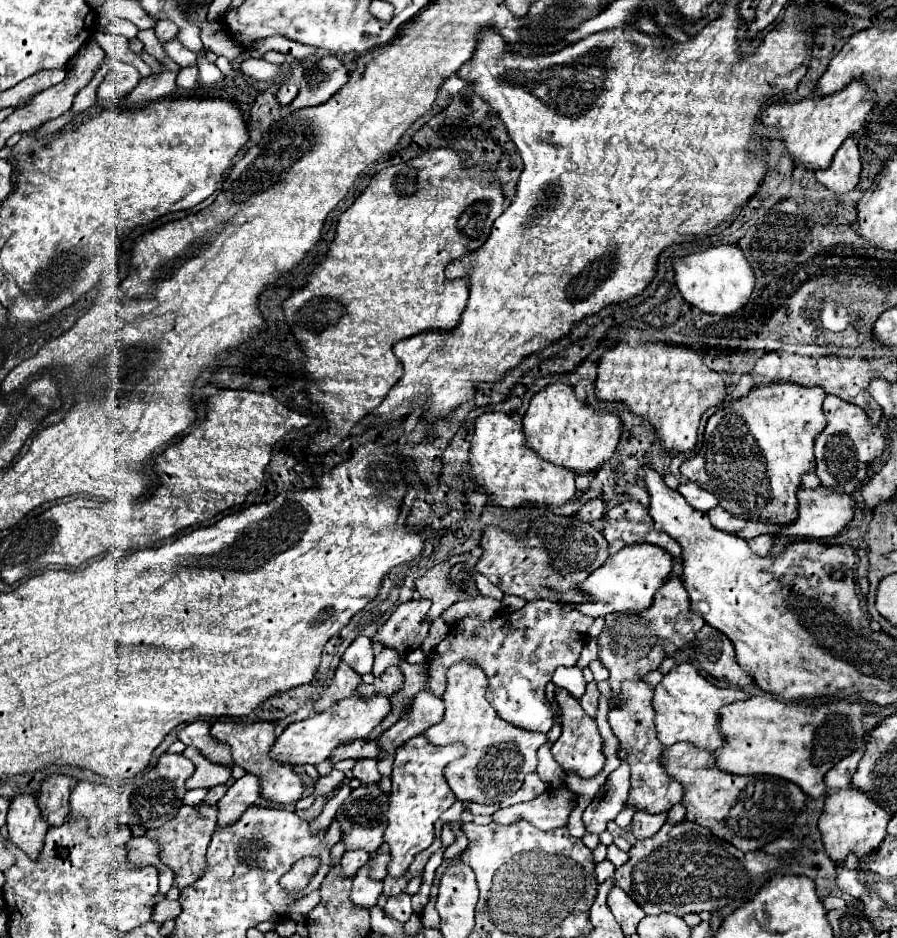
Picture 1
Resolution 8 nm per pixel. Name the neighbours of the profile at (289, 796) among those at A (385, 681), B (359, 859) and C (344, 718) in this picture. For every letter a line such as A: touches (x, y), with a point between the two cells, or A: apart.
A: apart
B: apart
C: touches (274, 760)

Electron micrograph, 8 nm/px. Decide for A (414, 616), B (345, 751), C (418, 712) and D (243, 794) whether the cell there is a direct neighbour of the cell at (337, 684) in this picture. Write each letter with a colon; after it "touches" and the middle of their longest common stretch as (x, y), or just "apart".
A: apart
B: apart
C: apart
D: apart

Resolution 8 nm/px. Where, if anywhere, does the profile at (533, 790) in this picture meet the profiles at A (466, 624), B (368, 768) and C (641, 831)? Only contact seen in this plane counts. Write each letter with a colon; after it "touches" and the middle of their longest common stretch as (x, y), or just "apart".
A: apart
B: apart
C: apart

